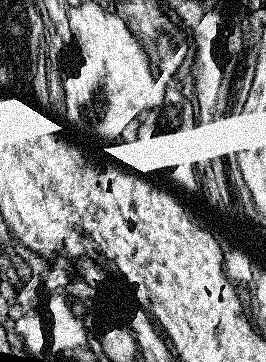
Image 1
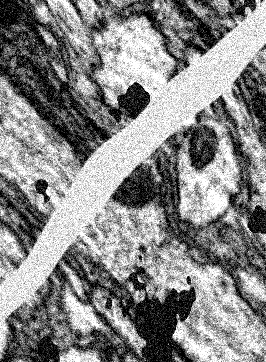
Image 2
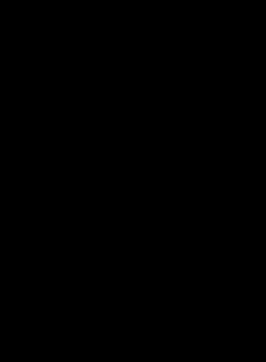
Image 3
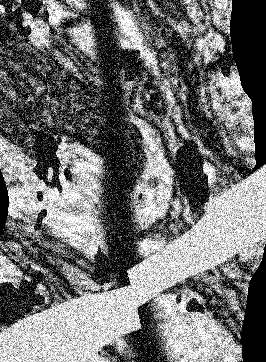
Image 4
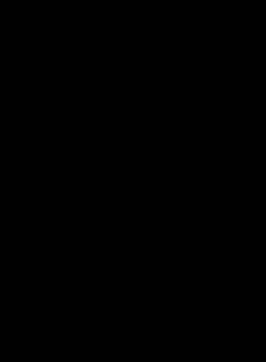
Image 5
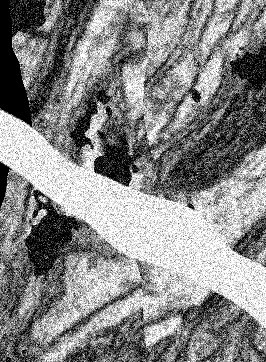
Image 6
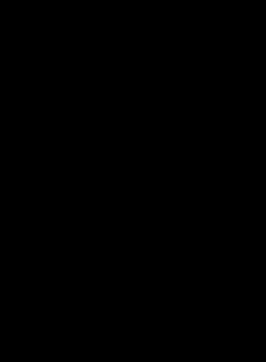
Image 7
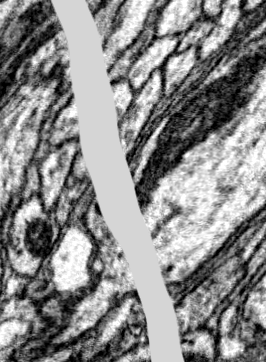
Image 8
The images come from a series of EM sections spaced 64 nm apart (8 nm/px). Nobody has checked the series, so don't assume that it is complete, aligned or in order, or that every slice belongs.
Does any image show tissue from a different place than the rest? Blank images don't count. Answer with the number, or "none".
none

